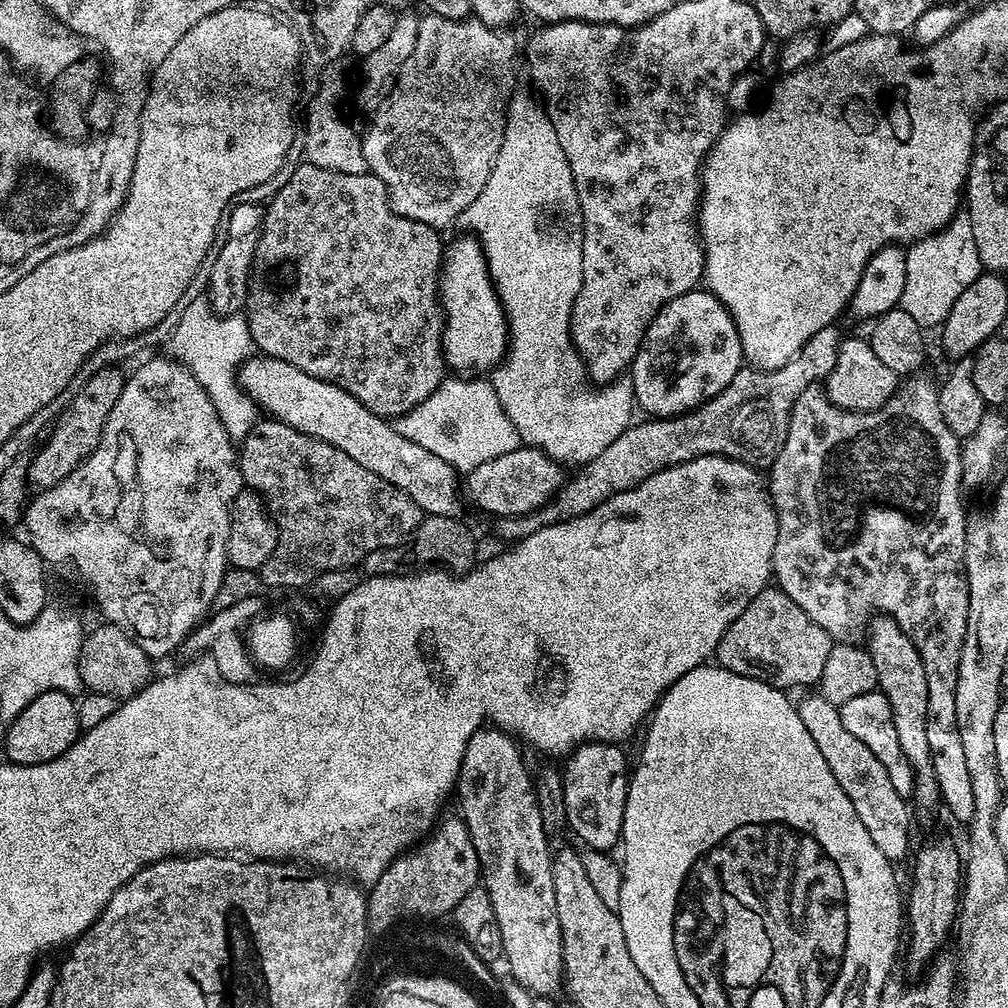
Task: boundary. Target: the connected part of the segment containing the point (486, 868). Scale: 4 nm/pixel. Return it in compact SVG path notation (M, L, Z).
M495 726L479 728L470 738L460 763L458 796L459 815L472 839L474 850L480 859L482 887L488 891L490 906L498 917L498 930L502 930L503 959L508 960L510 976L537 997L551 997L562 988L564 954L562 934L556 913L554 882L552 881L553 849L548 849L550 836L544 832L533 788L533 773L524 765L521 745L507 732Z

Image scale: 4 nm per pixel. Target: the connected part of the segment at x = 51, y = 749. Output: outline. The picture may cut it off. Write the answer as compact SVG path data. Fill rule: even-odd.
M47 692L34 698L7 728L8 737L4 740L4 752L8 755L5 757L14 764L50 762L66 754L66 750L70 750L72 743L82 735L77 701L67 692Z

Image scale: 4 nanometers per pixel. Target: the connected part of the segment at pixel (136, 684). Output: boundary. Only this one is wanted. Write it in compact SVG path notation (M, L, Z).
M107 622L101 625L101 628L94 629L92 633L89 631L80 645L83 687L117 698L136 696L153 679L153 657L146 655L140 641L121 625Z

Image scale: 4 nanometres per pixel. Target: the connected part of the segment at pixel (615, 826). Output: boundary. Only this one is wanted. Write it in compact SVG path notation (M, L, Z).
M589 742L581 744L575 752L567 757L568 768L563 769L565 806L568 815L567 827L576 831L585 849L607 853L610 848L621 843L624 834L624 811L628 797L628 781L630 779L630 760L624 757L624 752L616 742Z

